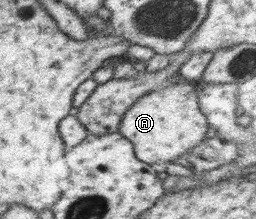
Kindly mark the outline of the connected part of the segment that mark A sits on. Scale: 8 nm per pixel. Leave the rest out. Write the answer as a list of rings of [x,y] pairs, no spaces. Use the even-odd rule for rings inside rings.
[[[181,79],[165,83],[165,86],[150,90],[141,96],[125,113],[122,118],[118,133],[133,144],[135,156],[145,164],[153,165],[160,161],[172,163],[182,154],[194,149],[198,143],[205,140],[209,130],[207,118],[199,107],[199,85]]]

